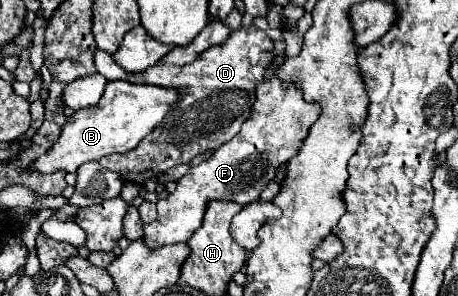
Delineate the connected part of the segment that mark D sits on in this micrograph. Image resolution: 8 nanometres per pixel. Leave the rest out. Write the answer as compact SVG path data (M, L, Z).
M239 27L229 35L225 45L205 49L193 63L183 67L153 65L143 73L127 77L129 83L159 85L179 91L177 111L171 111L157 129L153 129L133 151L113 157L103 157L101 165L121 175L123 181L143 185L145 181L165 173L167 169L189 163L195 155L215 151L225 141L237 135L249 109L255 101L255 85L263 81L263 73L273 59L273 41L265 31L251 27Z

